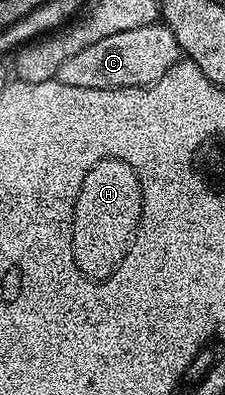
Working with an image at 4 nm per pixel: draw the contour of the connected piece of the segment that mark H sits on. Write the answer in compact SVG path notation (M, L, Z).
M107 158L82 180L80 191L72 203L72 264L83 277L102 282L122 264L142 216L142 184L140 177L117 158Z

